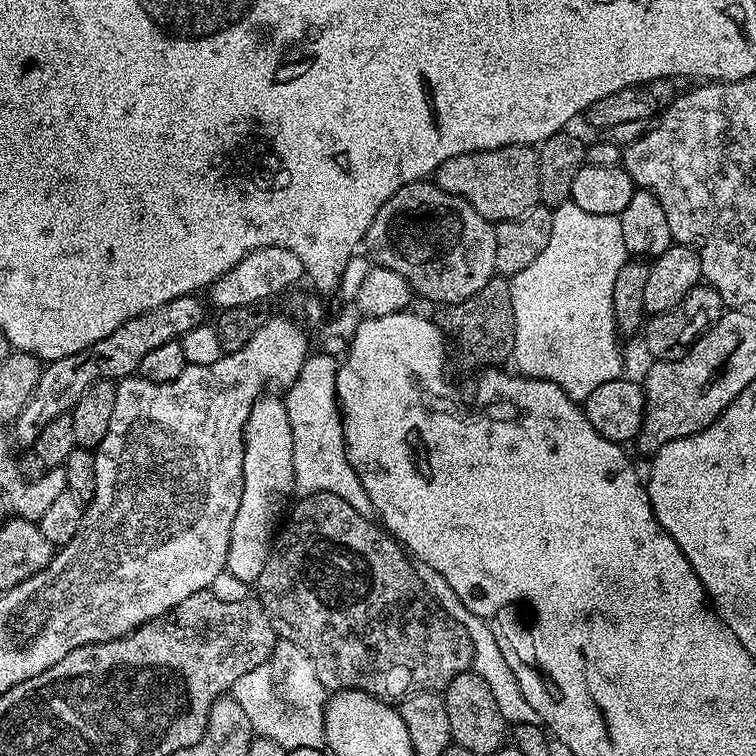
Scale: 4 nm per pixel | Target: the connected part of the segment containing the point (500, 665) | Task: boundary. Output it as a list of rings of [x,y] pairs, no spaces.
[[[417,563],[416,573],[418,578],[422,578],[428,593],[432,595],[433,602],[446,615],[454,618],[454,622],[463,626],[466,634],[470,634],[470,642],[474,646],[476,655],[472,660],[471,671],[476,672],[478,678],[482,678],[482,682],[486,682],[486,686],[490,686],[490,694],[494,694],[494,702],[498,702],[498,710],[502,710],[502,718],[505,722],[509,725],[540,724],[538,710],[534,710],[534,706],[530,706],[530,702],[526,702],[526,698],[522,698],[522,690],[518,690],[518,678],[514,678],[514,670],[510,670],[510,666],[506,666],[506,658],[502,658],[502,650],[498,650],[498,642],[494,642],[494,634],[490,630],[490,626],[486,626],[486,622],[482,618],[478,618],[478,614],[474,614],[474,610],[470,610],[466,606],[466,602],[462,602],[462,598],[458,598],[458,594],[454,594],[450,582],[446,582],[446,578],[442,578],[442,574],[438,574],[438,570],[434,570],[434,566]]]

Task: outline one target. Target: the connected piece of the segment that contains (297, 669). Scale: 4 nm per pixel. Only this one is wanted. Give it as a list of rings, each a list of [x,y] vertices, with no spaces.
[[[277,639],[272,657],[262,666],[254,666],[230,689],[233,700],[246,710],[256,736],[278,742],[286,750],[294,748],[324,748],[324,706],[326,690],[314,674],[310,658],[294,642]]]

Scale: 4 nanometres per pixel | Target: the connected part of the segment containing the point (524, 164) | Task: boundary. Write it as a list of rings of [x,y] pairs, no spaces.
[[[511,144],[485,152],[467,152],[452,156],[434,173],[434,182],[442,190],[468,200],[482,218],[493,222],[513,220],[540,203],[540,179],[537,149],[523,144]]]

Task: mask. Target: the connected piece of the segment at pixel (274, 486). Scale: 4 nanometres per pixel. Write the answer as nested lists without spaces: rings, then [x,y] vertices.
[[[272,394],[257,400],[244,427],[242,498],[238,502],[238,514],[234,516],[234,530],[230,532],[230,550],[226,565],[226,570],[234,574],[234,578],[242,578],[242,582],[255,585],[258,574],[262,574],[262,566],[266,566],[266,558],[272,553],[272,523],[285,515],[290,504],[288,495],[295,488],[290,418],[283,399]]]

